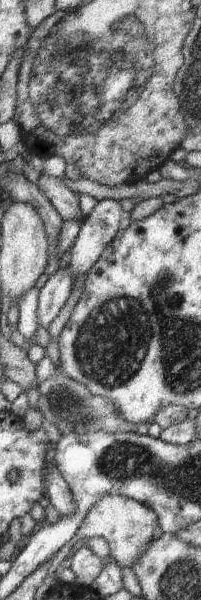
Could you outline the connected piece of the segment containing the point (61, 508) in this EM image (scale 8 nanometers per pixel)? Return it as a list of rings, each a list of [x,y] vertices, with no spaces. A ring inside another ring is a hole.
[[[53,463],[45,467],[44,485],[45,502],[52,504],[60,516],[70,517],[75,510],[75,501],[67,481],[64,481]]]

